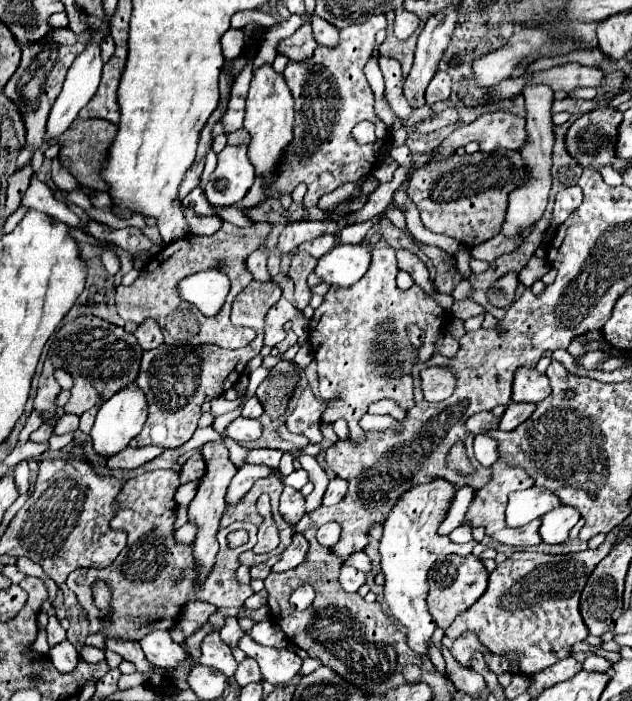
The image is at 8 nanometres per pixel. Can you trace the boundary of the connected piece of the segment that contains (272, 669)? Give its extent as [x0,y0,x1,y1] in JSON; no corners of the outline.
[238,633,302,685]

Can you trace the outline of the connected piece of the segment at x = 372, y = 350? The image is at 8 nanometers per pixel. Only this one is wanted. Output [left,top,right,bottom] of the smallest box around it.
[310,247,448,443]

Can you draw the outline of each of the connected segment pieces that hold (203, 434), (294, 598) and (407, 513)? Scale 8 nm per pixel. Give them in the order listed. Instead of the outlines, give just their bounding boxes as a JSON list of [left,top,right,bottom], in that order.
[[176,427,222,455],[289,585,314,611],[380,479,478,655]]

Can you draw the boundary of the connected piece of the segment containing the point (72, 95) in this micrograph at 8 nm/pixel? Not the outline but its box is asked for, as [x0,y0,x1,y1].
[46,33,106,141]

